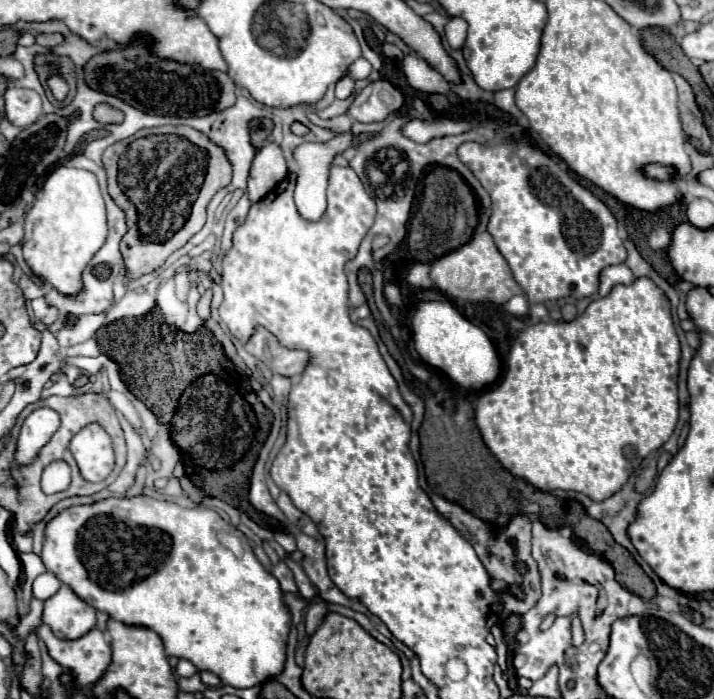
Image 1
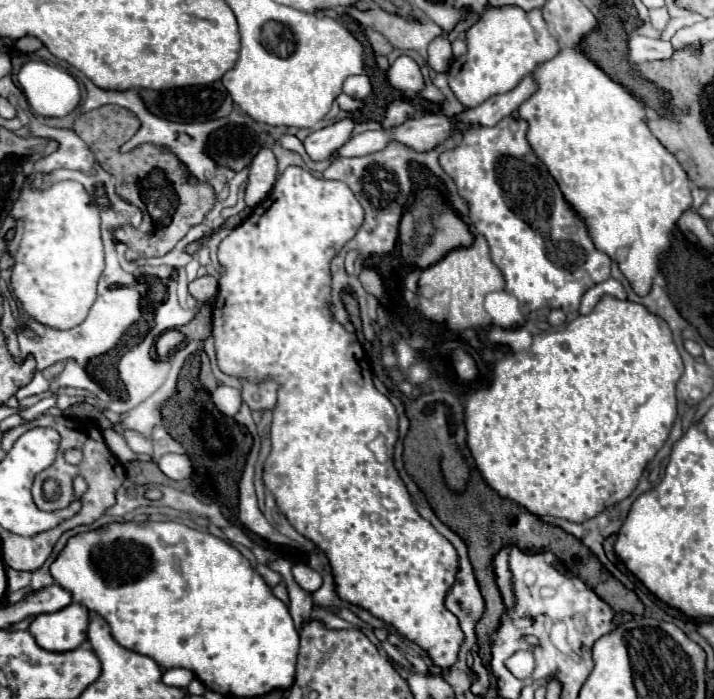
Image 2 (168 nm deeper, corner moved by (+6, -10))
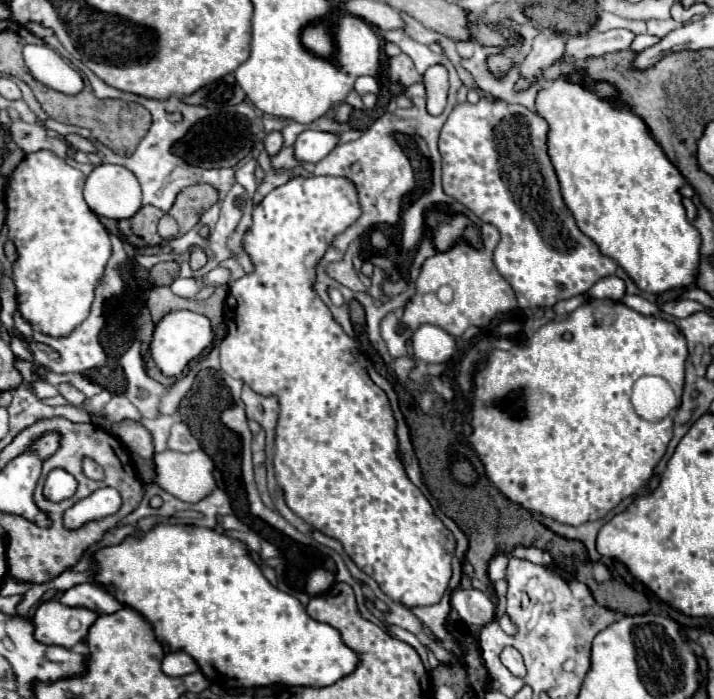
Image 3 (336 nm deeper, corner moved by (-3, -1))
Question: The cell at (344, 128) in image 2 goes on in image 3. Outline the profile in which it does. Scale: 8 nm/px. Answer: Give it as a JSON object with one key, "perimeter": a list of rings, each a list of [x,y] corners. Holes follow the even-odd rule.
{"perimeter":[[[305,130],[305,132],[299,134],[299,138],[295,142],[295,156],[299,158],[299,162],[313,162],[313,164],[317,164],[337,144],[339,144],[339,136],[333,134],[333,132]]]}

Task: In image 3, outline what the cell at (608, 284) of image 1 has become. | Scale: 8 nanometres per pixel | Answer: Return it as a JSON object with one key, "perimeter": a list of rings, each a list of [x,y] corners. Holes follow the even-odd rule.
{"perimeter":[[[607,276],[599,280],[589,292],[589,298],[611,298],[611,300],[623,300],[625,296],[625,282],[617,276]]]}

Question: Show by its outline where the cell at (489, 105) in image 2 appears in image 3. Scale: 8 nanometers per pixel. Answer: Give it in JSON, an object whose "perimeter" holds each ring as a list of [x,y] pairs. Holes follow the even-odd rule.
{"perimeter":[[[545,30],[533,40],[533,50],[523,60],[521,70],[519,70],[519,80],[515,84],[517,92],[527,90],[533,82],[541,80],[543,72],[563,58],[563,54],[565,54],[565,40],[567,40],[565,36],[549,34]]]}

